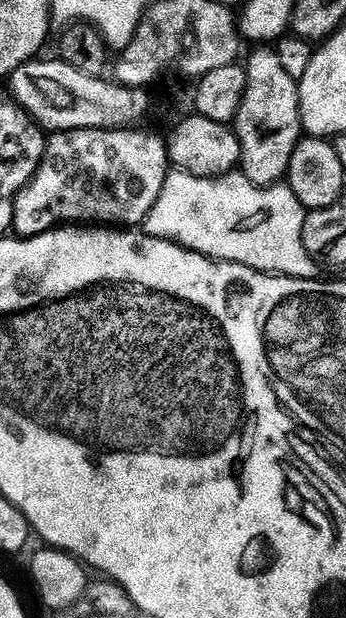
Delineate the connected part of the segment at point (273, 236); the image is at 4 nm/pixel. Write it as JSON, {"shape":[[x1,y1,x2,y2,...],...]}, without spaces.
{"shape":[[170,171,159,202,145,220,144,231,150,236,158,236,164,240,171,240,174,244,181,244,193,252,206,254,237,252,236,263,253,268,256,272,272,272,275,276,294,276,304,280,314,279,318,275,319,264,305,245,307,209,299,202,299,198,290,187,265,187,265,196,269,196,269,216,261,216,261,208,257,208,257,216,253,216,253,192,257,192,258,188,260,186,253,184,244,174,218,176,216,180,208,180,193,176,189,172]]}

